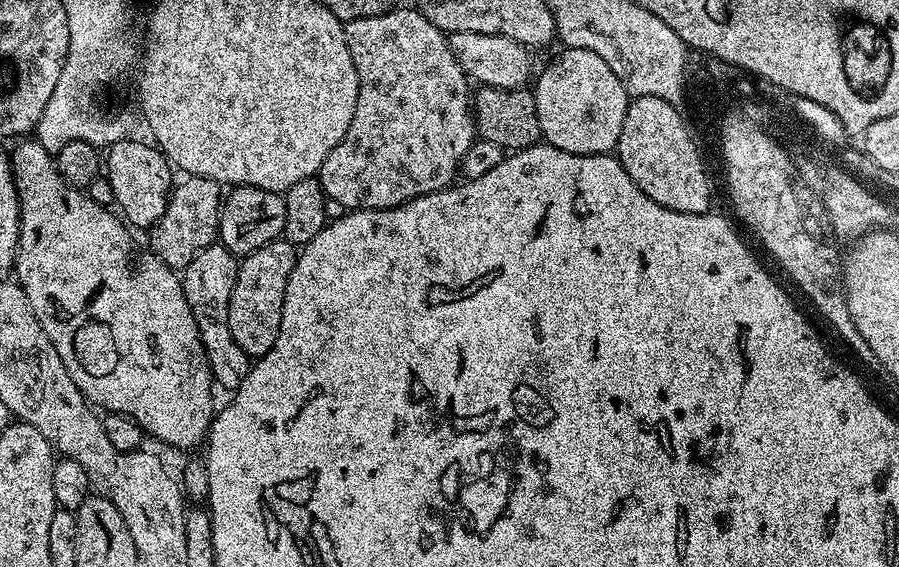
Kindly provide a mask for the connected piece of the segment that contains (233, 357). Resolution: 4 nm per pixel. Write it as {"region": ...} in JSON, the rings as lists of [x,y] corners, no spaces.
{"region":[[[217,242],[211,244],[206,250],[199,252],[189,264],[182,269],[182,283],[186,302],[190,302],[190,310],[194,314],[194,322],[198,322],[200,338],[204,341],[206,358],[212,371],[212,379],[229,390],[235,390],[246,382],[248,372],[252,368],[253,361],[234,342],[234,334],[230,334],[228,325],[228,307],[230,306],[230,294],[234,294],[234,282],[238,278],[240,269],[237,257],[230,250]]]}

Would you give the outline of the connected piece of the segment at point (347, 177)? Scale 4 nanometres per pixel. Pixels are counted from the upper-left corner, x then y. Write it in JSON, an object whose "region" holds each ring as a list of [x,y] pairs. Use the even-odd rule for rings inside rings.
{"region":[[[397,6],[391,12],[383,12],[377,16],[354,18],[344,24],[344,33],[346,34],[346,46],[350,46],[350,58],[354,58],[354,70],[358,70],[358,102],[354,110],[354,118],[350,118],[350,130],[346,130],[342,142],[338,142],[338,146],[334,146],[334,150],[330,150],[330,154],[326,154],[326,162],[322,162],[320,167],[318,179],[325,197],[333,205],[335,205],[334,203],[341,204],[341,209],[344,210],[359,210],[361,208],[382,210],[383,208],[396,208],[422,194],[430,194],[449,187],[457,179],[462,158],[466,154],[466,150],[470,150],[470,146],[478,138],[478,133],[474,119],[474,96],[470,88],[468,92],[470,81],[462,70],[458,58],[454,58],[448,45],[447,35],[441,32],[438,26],[434,26],[434,22],[427,20],[419,10],[412,6],[409,8]]]}

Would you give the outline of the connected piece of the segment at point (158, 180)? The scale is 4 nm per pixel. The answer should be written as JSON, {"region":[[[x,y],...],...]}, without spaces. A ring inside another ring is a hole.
{"region":[[[125,138],[107,149],[106,175],[110,190],[114,190],[115,207],[119,215],[133,229],[148,230],[158,222],[158,218],[162,218],[166,210],[169,195],[174,187],[174,172],[159,148],[151,143],[143,144],[140,140],[132,139]]]}

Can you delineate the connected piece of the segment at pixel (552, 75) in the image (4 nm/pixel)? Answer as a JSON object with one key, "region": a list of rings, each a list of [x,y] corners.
{"region":[[[567,47],[563,51],[534,82],[532,93],[541,137],[566,153],[607,155],[621,137],[630,94],[614,70],[592,50]]]}

